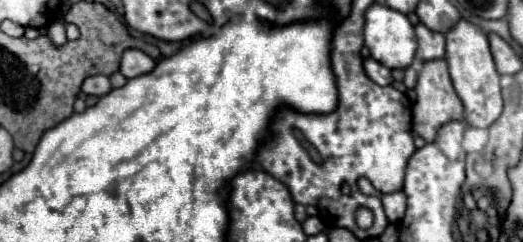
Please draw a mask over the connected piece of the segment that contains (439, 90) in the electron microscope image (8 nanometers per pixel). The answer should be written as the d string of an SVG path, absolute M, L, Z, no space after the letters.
M433 59L421 65L415 93L417 93L417 101L413 107L413 131L421 135L425 141L437 135L437 127L441 127L441 123L447 123L449 119L463 119L463 103L453 89L445 59Z

